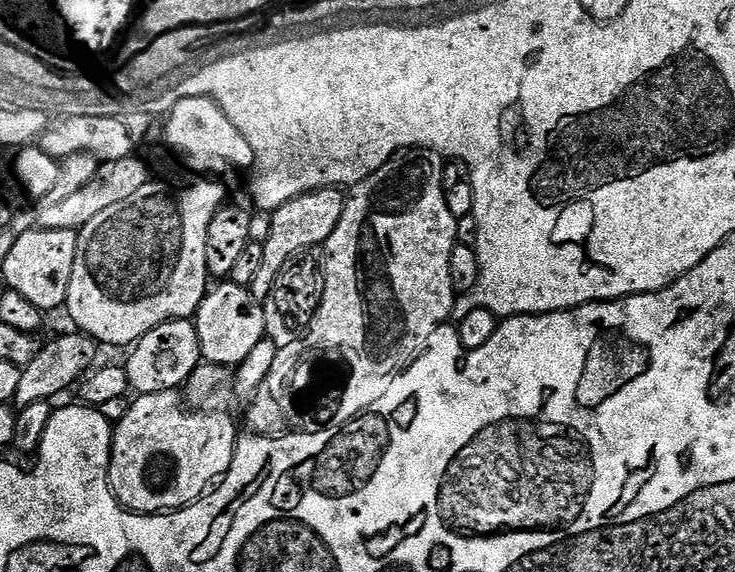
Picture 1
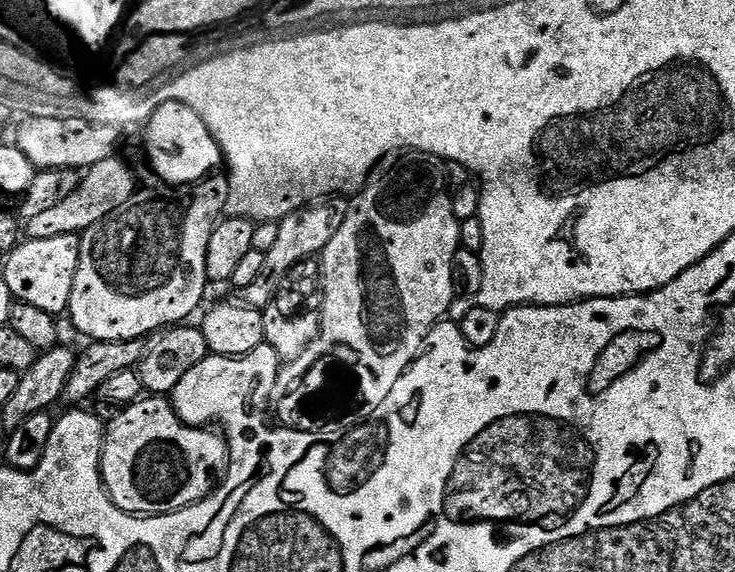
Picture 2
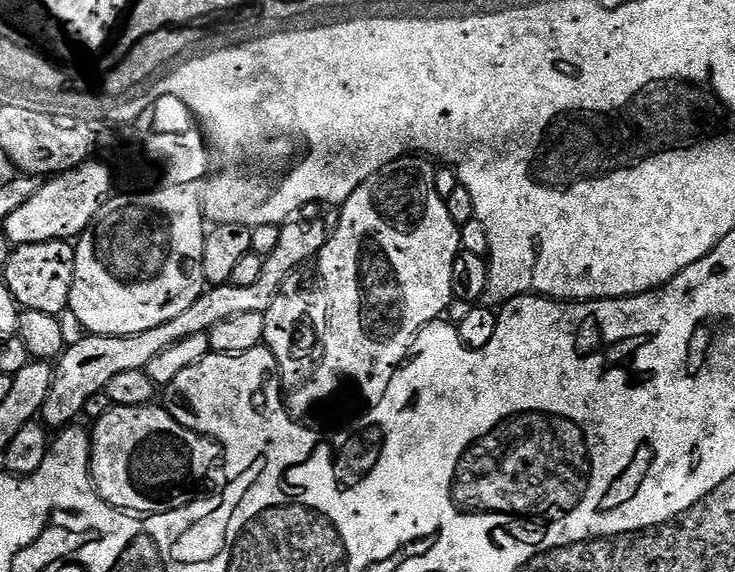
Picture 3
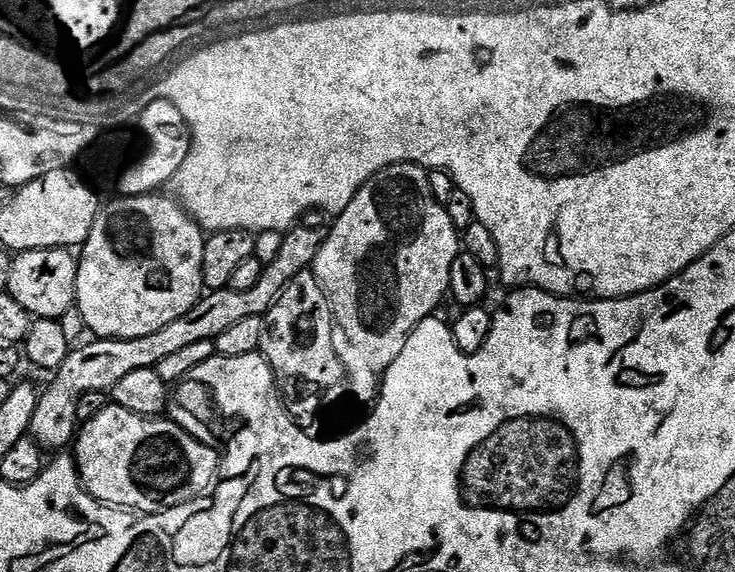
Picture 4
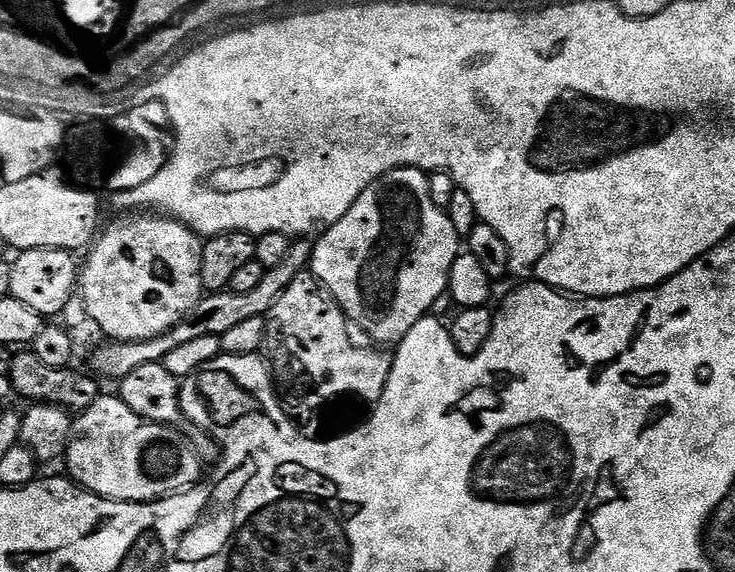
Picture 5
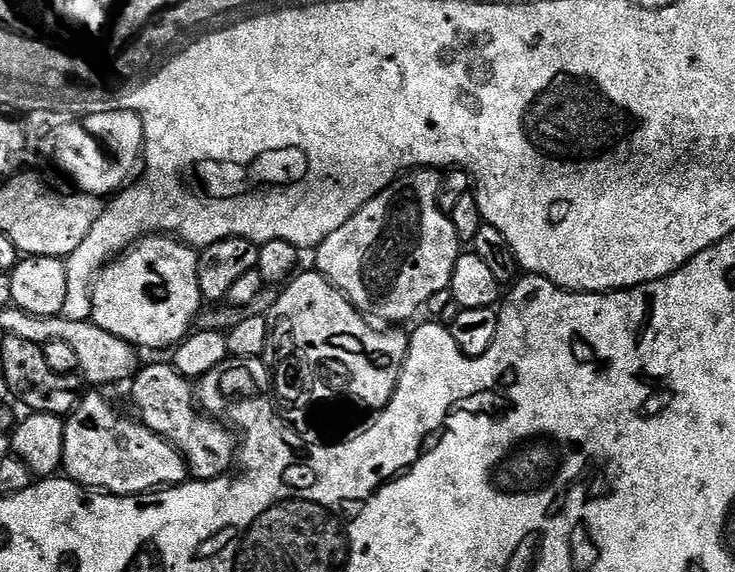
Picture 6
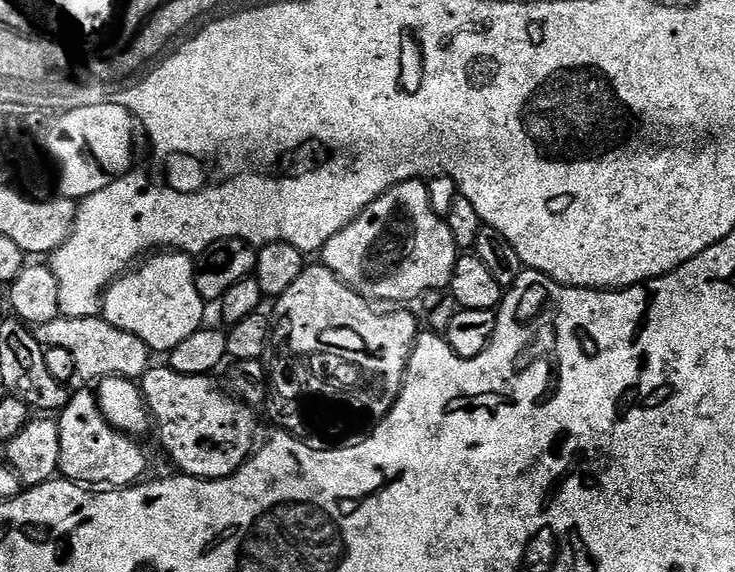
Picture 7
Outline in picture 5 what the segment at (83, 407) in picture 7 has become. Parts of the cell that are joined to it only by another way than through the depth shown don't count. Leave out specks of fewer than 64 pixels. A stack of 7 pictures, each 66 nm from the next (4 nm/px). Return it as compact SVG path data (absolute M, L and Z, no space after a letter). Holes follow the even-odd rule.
M101 394L89 409L85 412L79 413L72 421L72 437L68 443L68 450L66 453L66 465L68 464L67 475L71 477L73 481L79 487L85 488L87 492L92 492L95 496L101 496L104 500L121 500L127 504L149 504L155 500L165 500L168 496L176 496L180 492L186 492L189 488L197 487L202 480L202 474L200 474L200 467L202 467L202 461L191 439L187 440L182 433L176 432L175 427L166 424L155 424L149 420L143 420L138 414L134 414L134 410L130 410L130 406L126 406L126 402L122 402L119 395Z

